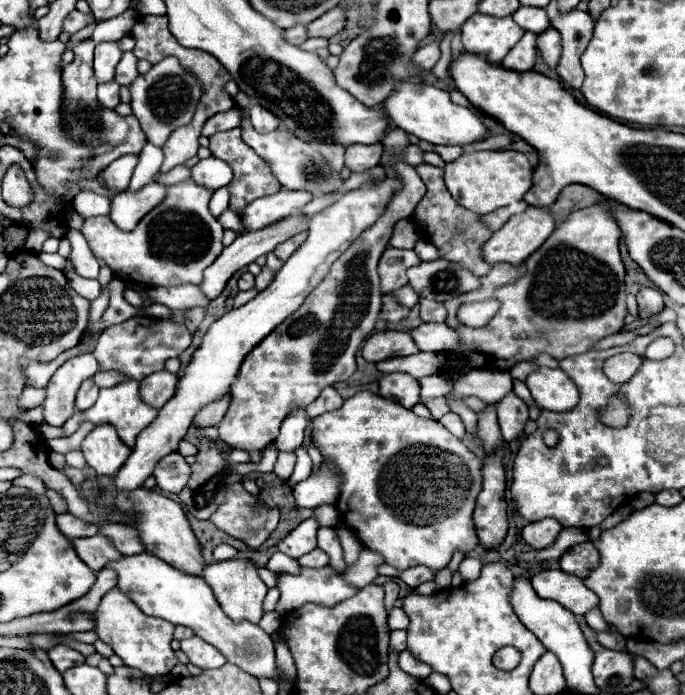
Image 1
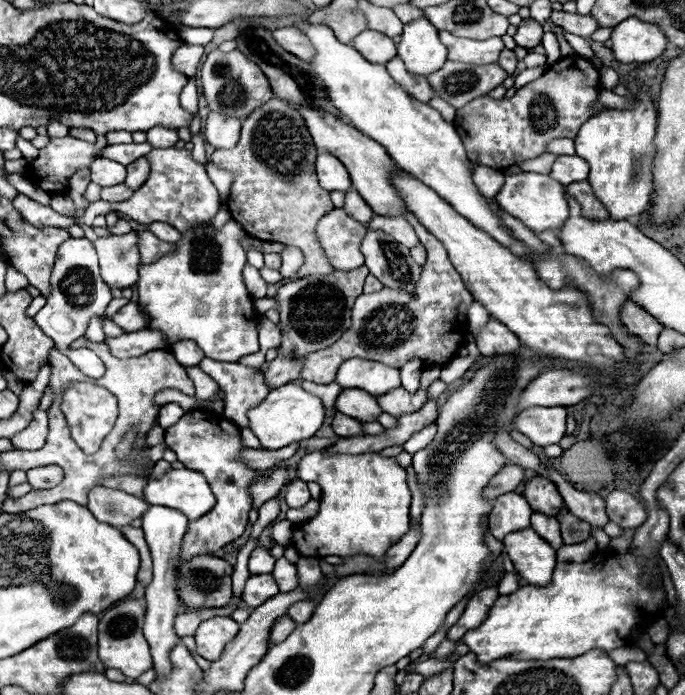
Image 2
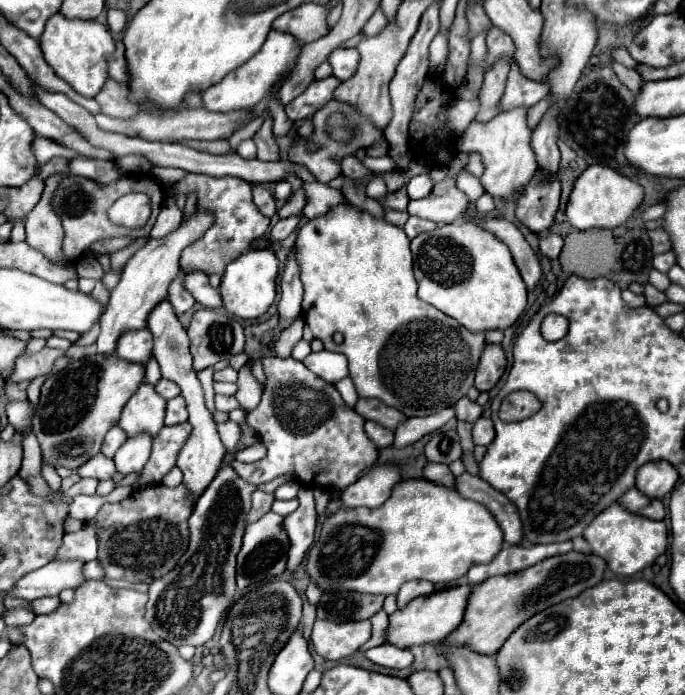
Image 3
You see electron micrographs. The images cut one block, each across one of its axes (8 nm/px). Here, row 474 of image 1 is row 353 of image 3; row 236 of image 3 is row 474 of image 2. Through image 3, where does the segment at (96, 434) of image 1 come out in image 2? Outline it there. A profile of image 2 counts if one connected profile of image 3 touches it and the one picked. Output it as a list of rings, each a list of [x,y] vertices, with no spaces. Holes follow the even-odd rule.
[[[168,470],[164,476],[160,478],[148,478],[148,486],[144,488],[144,500],[148,504],[160,504],[160,506],[168,506],[168,508],[176,508],[182,510],[190,520],[196,520],[200,516],[204,516],[206,512],[210,512],[216,504],[216,498],[208,486],[208,482],[204,480],[204,476],[200,472],[194,470]]]

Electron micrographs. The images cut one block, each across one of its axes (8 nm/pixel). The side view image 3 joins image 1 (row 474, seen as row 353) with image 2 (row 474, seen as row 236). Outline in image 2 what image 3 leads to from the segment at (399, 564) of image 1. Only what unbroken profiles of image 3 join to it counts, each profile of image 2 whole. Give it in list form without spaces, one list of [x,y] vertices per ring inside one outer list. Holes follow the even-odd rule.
[[[320,448],[316,452],[306,454],[298,466],[296,474],[304,482],[318,482],[322,488],[320,510],[318,514],[294,528],[292,544],[296,546],[300,556],[344,556],[344,554],[372,554],[380,558],[384,550],[394,546],[408,532],[408,512],[412,492],[408,488],[408,474],[396,458],[386,458],[382,454],[330,454],[328,448]]]

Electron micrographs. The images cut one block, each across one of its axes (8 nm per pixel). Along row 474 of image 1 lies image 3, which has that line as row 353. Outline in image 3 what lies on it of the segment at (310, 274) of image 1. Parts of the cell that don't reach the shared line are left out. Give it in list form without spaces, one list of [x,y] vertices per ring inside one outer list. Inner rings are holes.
[[[148,328],[124,330],[116,342],[116,356],[128,362],[146,364],[152,356],[152,334],[148,332]]]

